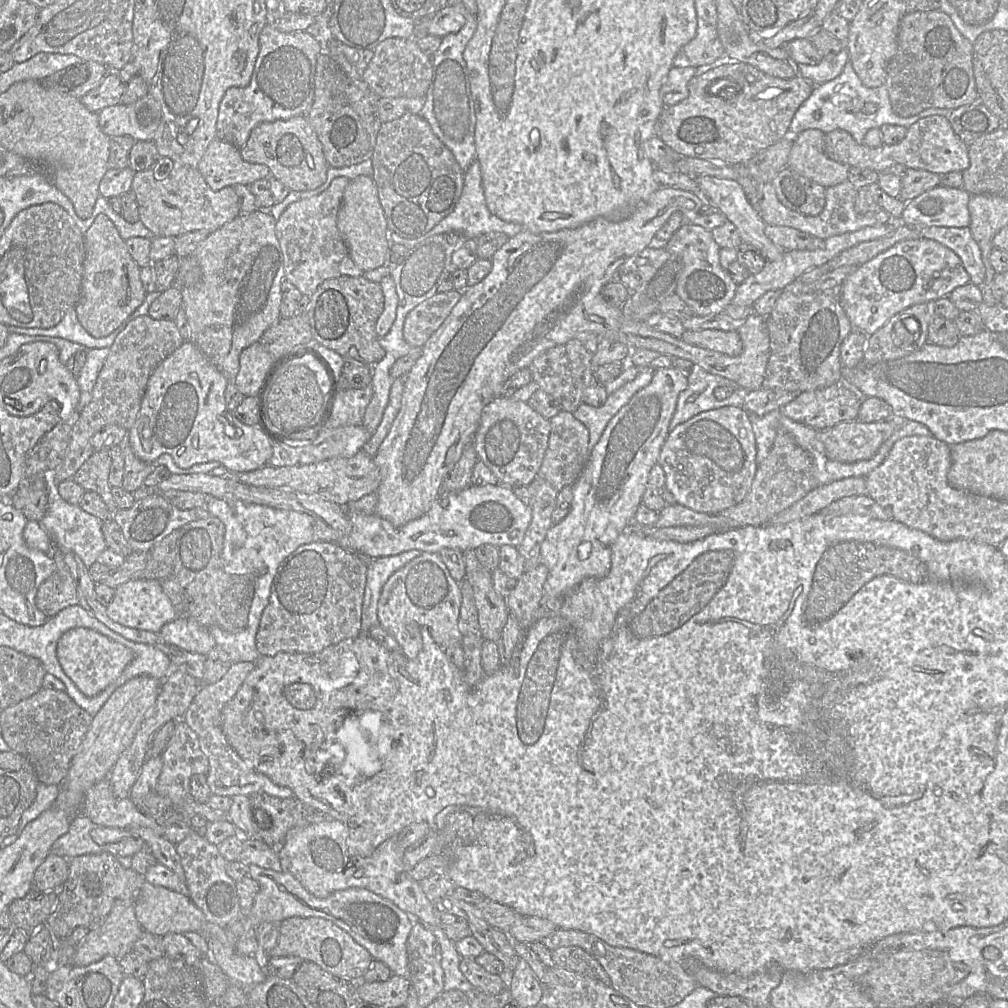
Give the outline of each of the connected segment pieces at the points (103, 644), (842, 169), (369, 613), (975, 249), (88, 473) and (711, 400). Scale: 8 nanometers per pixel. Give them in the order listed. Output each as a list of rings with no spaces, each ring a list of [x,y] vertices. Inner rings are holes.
[[[72,628],[58,640],[57,659],[65,674],[87,697],[93,697],[115,681],[132,661],[133,652],[124,645],[88,628]]]
[[[808,129],[799,133],[794,139],[787,166],[827,188],[848,179],[849,166],[826,155],[824,137],[825,133],[818,129]]]
[[[409,550],[394,556],[366,559],[366,582],[361,610],[361,634],[379,625],[378,601],[384,584],[397,570],[422,554],[419,550]]]
[[[937,227],[916,228],[922,238],[935,240],[951,249],[962,261],[970,282],[980,287],[986,276],[986,268],[982,261],[982,253],[974,240],[969,227]]]
[[[109,450],[94,451],[74,474],[72,480],[82,486],[85,491],[98,493],[108,510],[113,514],[118,507],[108,482],[111,462]]]
[[[694,364],[687,379],[688,387],[678,396],[676,409],[669,425],[669,431],[701,412],[726,406],[743,408],[743,405],[724,405],[724,400],[718,400],[714,396],[714,390],[717,387],[734,387],[734,389],[737,389],[739,385],[734,381],[711,374],[696,364]]]

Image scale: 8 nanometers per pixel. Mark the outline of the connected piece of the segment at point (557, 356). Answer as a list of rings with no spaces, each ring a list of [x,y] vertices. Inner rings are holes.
[[[583,333],[565,344],[553,347],[537,356],[528,367],[532,380],[552,396],[561,411],[570,412],[579,407],[584,391],[595,384],[595,372],[591,360],[596,352],[599,337],[592,333]]]

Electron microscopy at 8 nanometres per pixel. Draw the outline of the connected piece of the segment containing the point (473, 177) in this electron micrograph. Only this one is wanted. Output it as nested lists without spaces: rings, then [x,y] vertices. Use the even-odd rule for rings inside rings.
[[[474,160],[465,173],[465,181],[461,196],[455,209],[443,220],[441,220],[432,230],[418,239],[404,239],[395,233],[389,233],[390,244],[403,245],[408,250],[417,247],[428,238],[443,234],[457,233],[465,240],[476,240],[483,234],[490,232],[502,232],[509,238],[514,237],[522,230],[522,226],[513,222],[506,222],[490,212],[487,207],[484,190],[482,187],[482,176],[478,160]]]

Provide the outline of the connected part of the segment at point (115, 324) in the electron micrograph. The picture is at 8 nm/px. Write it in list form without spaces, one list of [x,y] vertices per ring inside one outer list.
[[[99,214],[85,233],[85,260],[80,298],[75,306],[80,324],[93,337],[102,338],[115,331],[144,302],[147,295],[140,279],[140,268],[128,252],[115,224]]]

